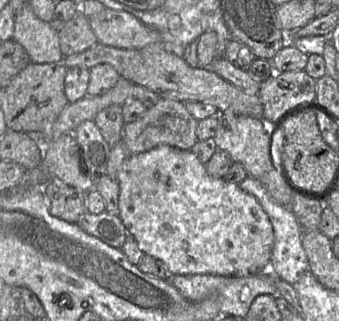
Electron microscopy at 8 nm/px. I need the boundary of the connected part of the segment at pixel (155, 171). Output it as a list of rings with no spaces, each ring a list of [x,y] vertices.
[[[159,145],[149,151],[129,155],[122,164],[118,174],[119,185],[119,217],[127,233],[135,237],[140,250],[160,260],[170,275],[211,274],[220,276],[244,276],[269,270],[272,249],[274,245],[274,232],[268,215],[258,200],[251,194],[243,191],[239,184],[230,183],[223,178],[215,178],[208,174],[205,165],[200,162],[191,150],[181,150],[169,145]]]

